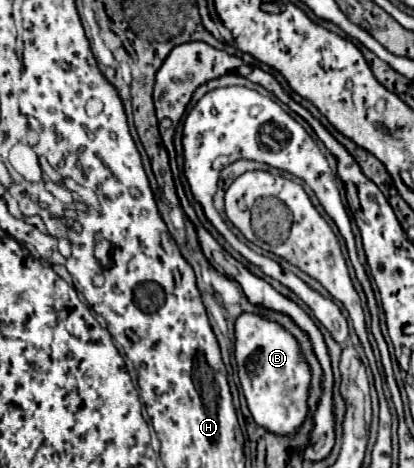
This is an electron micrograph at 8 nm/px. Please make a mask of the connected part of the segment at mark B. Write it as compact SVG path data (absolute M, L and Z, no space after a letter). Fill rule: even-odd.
M241 314L237 318L235 338L237 338L235 358L237 358L237 366L239 366L239 380L241 380L243 394L247 398L247 404L249 404L249 410L251 410L255 422L275 434L293 434L305 420L307 390L309 390L309 380L311 380L311 372L299 350L299 344L277 322L263 320L261 316L255 316L255 314Z

